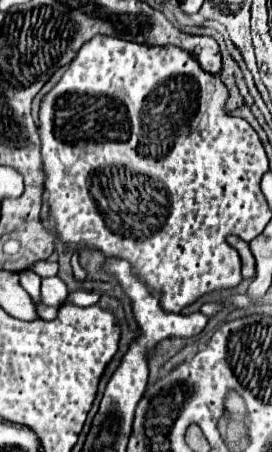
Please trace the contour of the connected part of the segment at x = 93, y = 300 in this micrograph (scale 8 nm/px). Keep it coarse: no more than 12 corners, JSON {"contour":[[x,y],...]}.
{"contour":[[74,291],[68,295],[66,303],[80,307],[96,305],[100,293]]}

